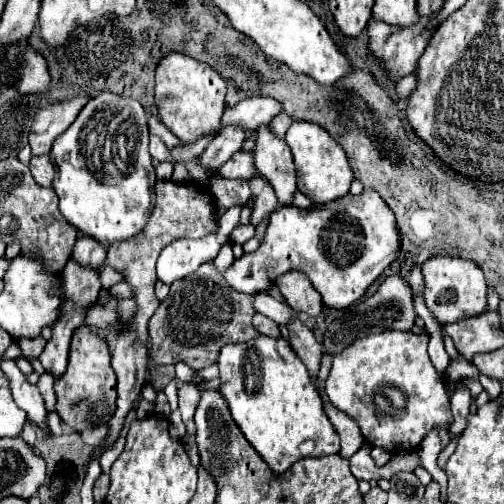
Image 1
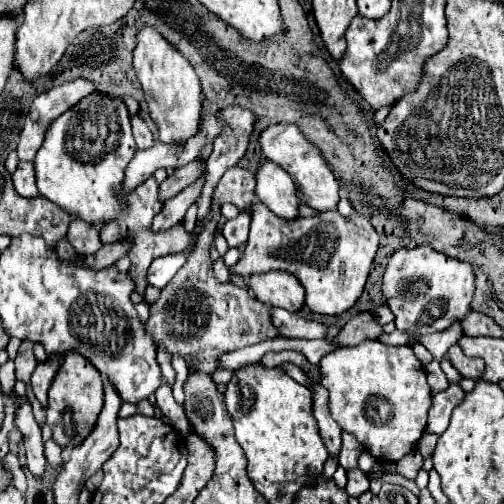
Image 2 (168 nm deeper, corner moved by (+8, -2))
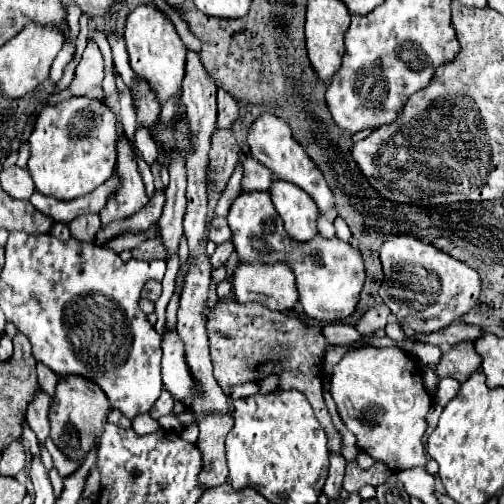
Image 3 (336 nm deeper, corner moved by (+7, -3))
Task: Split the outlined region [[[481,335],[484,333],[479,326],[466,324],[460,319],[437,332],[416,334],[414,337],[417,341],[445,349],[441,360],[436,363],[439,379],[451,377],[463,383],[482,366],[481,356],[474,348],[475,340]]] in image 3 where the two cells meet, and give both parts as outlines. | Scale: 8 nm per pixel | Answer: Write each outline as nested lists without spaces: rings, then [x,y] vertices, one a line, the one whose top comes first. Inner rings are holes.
[[[462,319],[452,322],[446,328],[432,332],[431,334],[416,334],[414,335],[417,341],[426,342],[427,344],[437,345],[443,349],[456,346],[461,342],[473,342],[477,338],[484,335],[483,330],[479,326],[466,324]]]
[[[461,342],[444,350],[441,360],[436,363],[436,375],[439,379],[451,377],[463,383],[480,371],[481,366],[482,359],[475,351],[474,343]]]

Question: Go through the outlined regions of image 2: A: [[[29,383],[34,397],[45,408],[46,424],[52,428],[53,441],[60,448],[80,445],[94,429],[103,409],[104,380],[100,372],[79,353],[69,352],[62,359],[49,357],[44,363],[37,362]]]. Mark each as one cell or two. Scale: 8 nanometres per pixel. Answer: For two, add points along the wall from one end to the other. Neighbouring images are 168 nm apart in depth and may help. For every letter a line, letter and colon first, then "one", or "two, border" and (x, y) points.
A: two, border (62, 359), (47, 391), (45, 408)

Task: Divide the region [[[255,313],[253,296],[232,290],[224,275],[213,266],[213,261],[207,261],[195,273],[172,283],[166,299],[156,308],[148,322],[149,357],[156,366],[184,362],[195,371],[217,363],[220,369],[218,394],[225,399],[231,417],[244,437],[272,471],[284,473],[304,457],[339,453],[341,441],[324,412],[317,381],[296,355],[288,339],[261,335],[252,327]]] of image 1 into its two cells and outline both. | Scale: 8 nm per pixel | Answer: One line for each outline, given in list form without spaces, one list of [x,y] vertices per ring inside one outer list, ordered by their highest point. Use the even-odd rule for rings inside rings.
[[[207,261],[195,273],[172,283],[166,299],[156,308],[148,322],[149,357],[156,366],[184,362],[195,371],[213,365],[224,345],[245,343],[259,335],[252,327],[255,313],[253,296],[232,290],[213,261]]]
[[[259,334],[245,343],[230,343],[220,350],[215,363],[220,369],[218,394],[225,399],[231,417],[244,437],[272,471],[284,473],[304,457],[322,457],[339,453],[341,441],[330,418],[324,412],[318,383],[296,355],[288,339]]]

